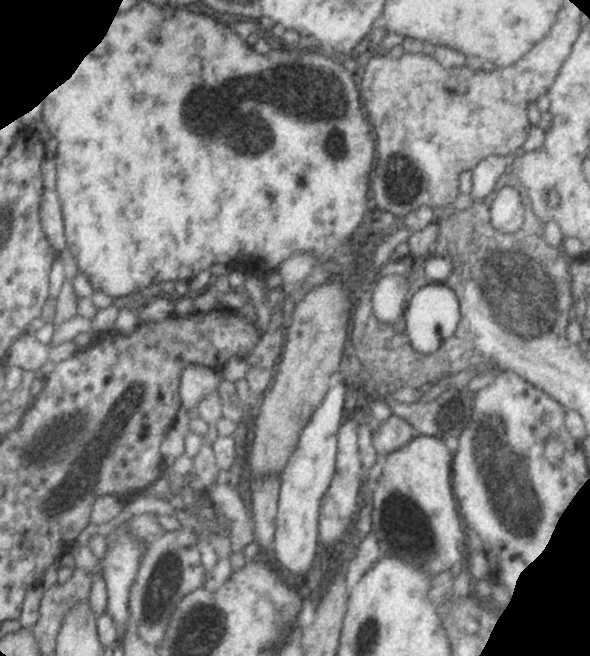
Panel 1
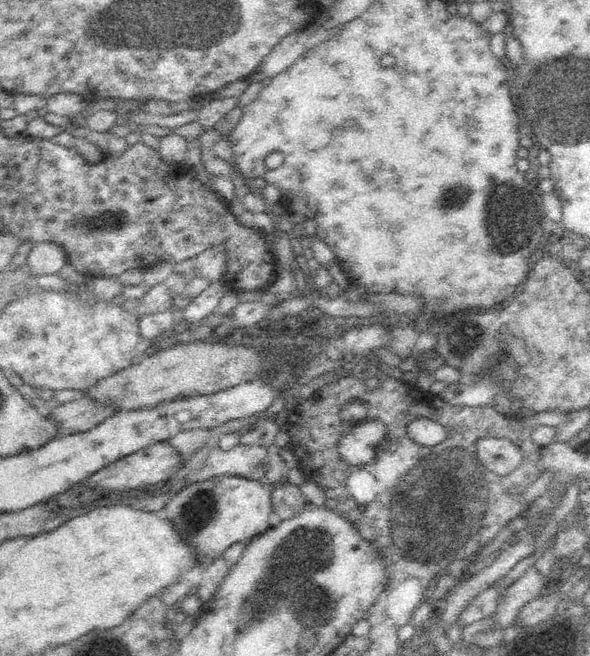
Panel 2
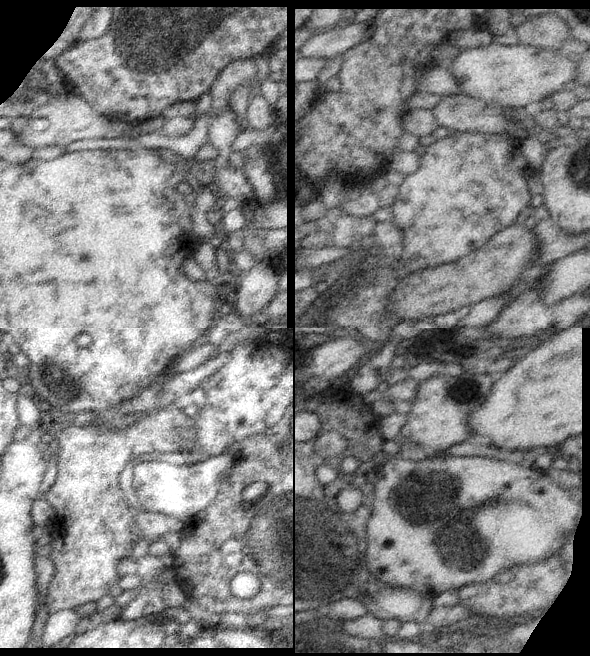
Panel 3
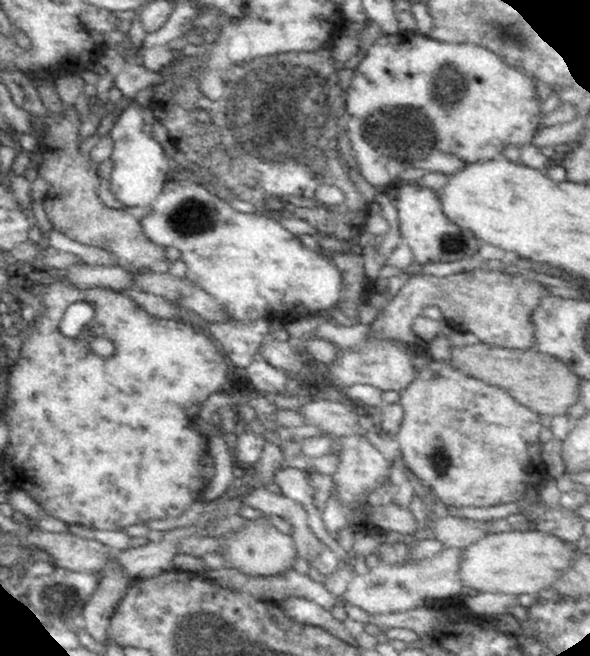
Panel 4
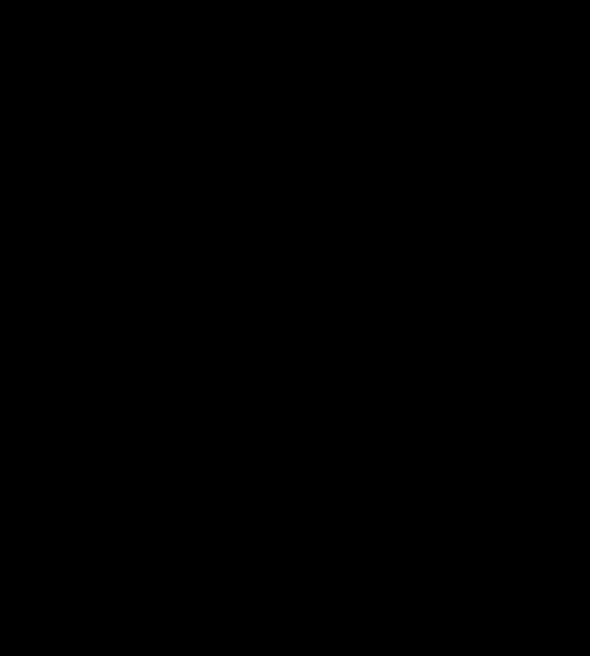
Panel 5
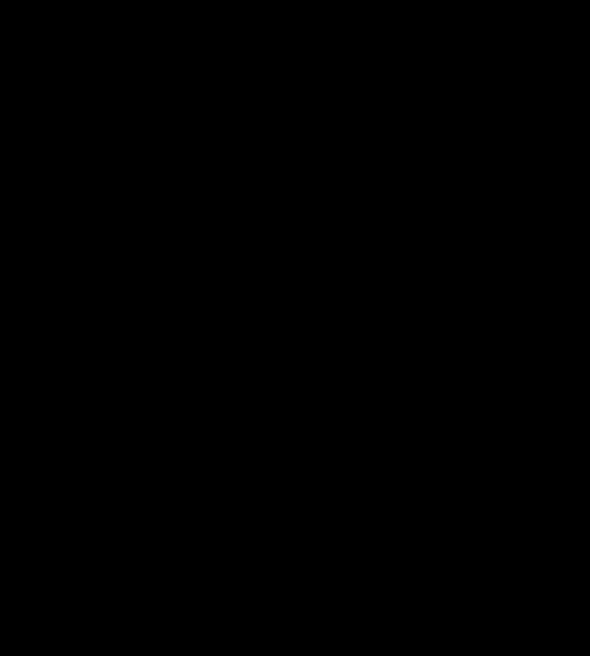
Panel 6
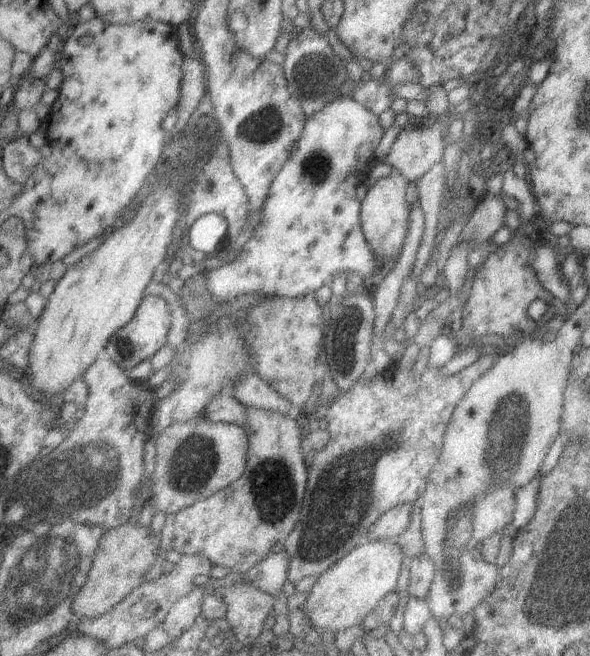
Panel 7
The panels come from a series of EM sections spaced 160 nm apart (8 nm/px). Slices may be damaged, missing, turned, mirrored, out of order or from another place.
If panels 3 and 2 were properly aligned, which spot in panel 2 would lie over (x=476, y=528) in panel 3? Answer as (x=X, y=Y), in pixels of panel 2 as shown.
(x=292, y=607)

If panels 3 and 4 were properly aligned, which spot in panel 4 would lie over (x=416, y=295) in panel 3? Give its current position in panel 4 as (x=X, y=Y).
(x=422, y=354)

